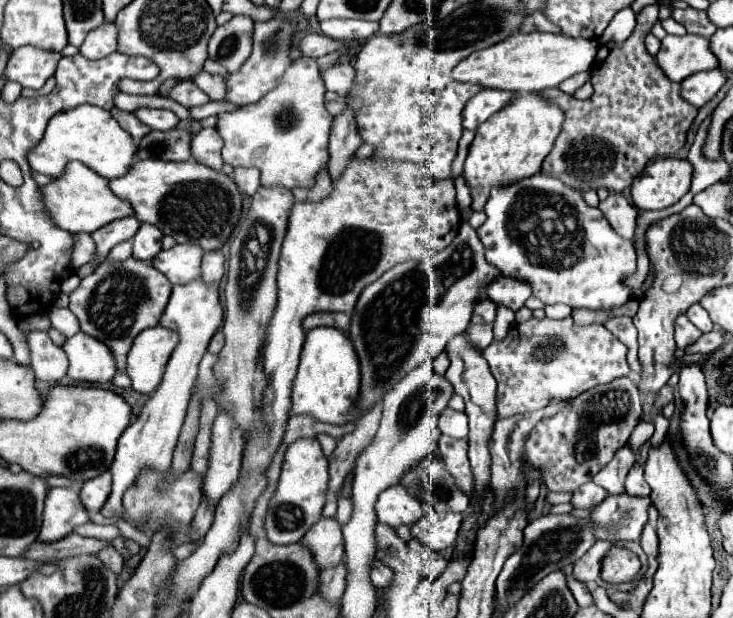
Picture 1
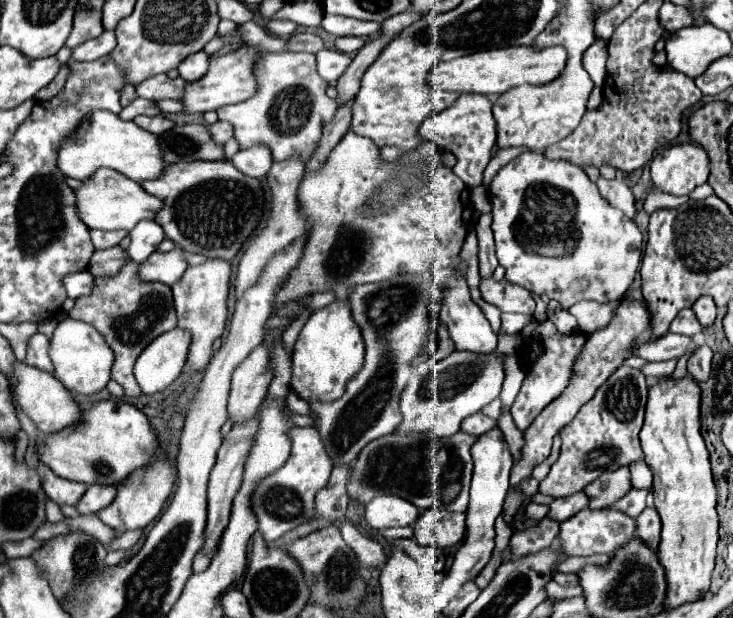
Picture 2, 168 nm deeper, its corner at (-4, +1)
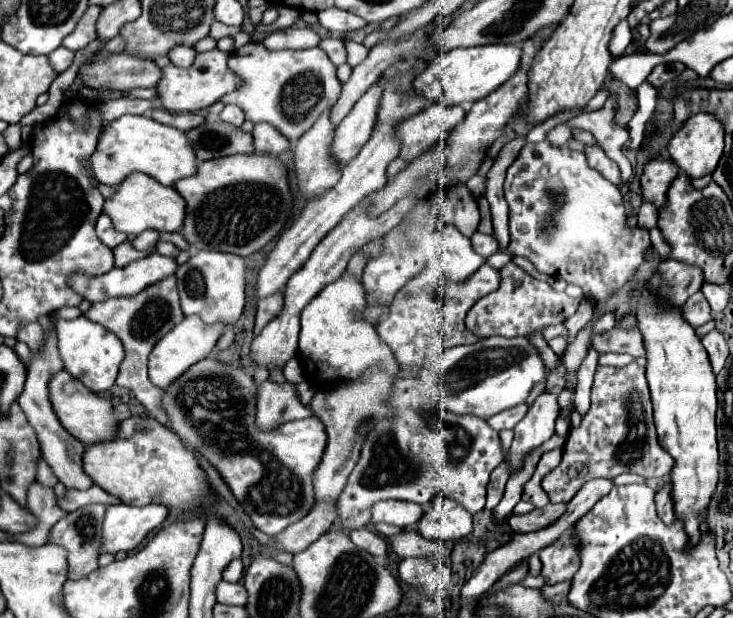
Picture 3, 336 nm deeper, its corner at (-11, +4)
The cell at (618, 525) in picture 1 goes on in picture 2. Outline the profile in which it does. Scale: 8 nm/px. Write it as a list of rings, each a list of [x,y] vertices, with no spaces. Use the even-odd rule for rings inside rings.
[[[602,508],[602,510],[584,510],[564,520],[560,524],[558,542],[564,556],[594,556],[594,554],[610,554],[634,534],[636,534],[636,522],[632,518],[622,516],[622,512]]]

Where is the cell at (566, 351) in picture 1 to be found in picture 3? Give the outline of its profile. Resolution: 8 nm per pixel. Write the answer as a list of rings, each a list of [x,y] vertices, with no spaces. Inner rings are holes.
[[[543,391],[535,401],[533,405],[529,407],[527,415],[515,425],[515,439],[511,443],[511,449],[509,449],[509,463],[511,463],[511,471],[515,471],[523,457],[539,447],[543,441],[547,441],[555,429],[555,419],[559,415],[559,407],[557,407],[557,397],[553,393],[547,393]]]

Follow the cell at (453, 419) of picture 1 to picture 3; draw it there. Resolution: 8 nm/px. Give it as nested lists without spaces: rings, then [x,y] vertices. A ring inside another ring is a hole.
[[[521,403],[521,405],[513,407],[513,409],[507,409],[507,411],[503,411],[503,413],[497,413],[495,417],[489,417],[487,421],[489,421],[489,425],[493,425],[495,431],[513,429],[513,425],[515,425],[519,419],[523,419],[525,413],[527,413],[527,405]]]

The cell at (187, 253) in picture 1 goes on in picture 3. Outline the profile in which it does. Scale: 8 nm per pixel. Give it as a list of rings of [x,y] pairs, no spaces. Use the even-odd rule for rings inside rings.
[[[157,251],[123,267],[123,269],[111,269],[109,273],[103,273],[99,277],[83,277],[83,273],[73,273],[71,275],[71,289],[75,289],[83,299],[95,303],[95,301],[105,301],[109,297],[123,297],[123,295],[135,295],[139,291],[143,291],[145,287],[173,275],[177,269],[177,261],[171,259],[171,257],[165,257],[165,255],[159,255]]]

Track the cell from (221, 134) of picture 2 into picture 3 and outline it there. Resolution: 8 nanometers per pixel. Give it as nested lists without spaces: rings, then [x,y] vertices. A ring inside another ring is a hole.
[[[227,105],[221,113],[221,121],[229,123],[229,125],[235,125],[235,127],[241,127],[245,117],[243,117],[243,111],[237,105]]]

